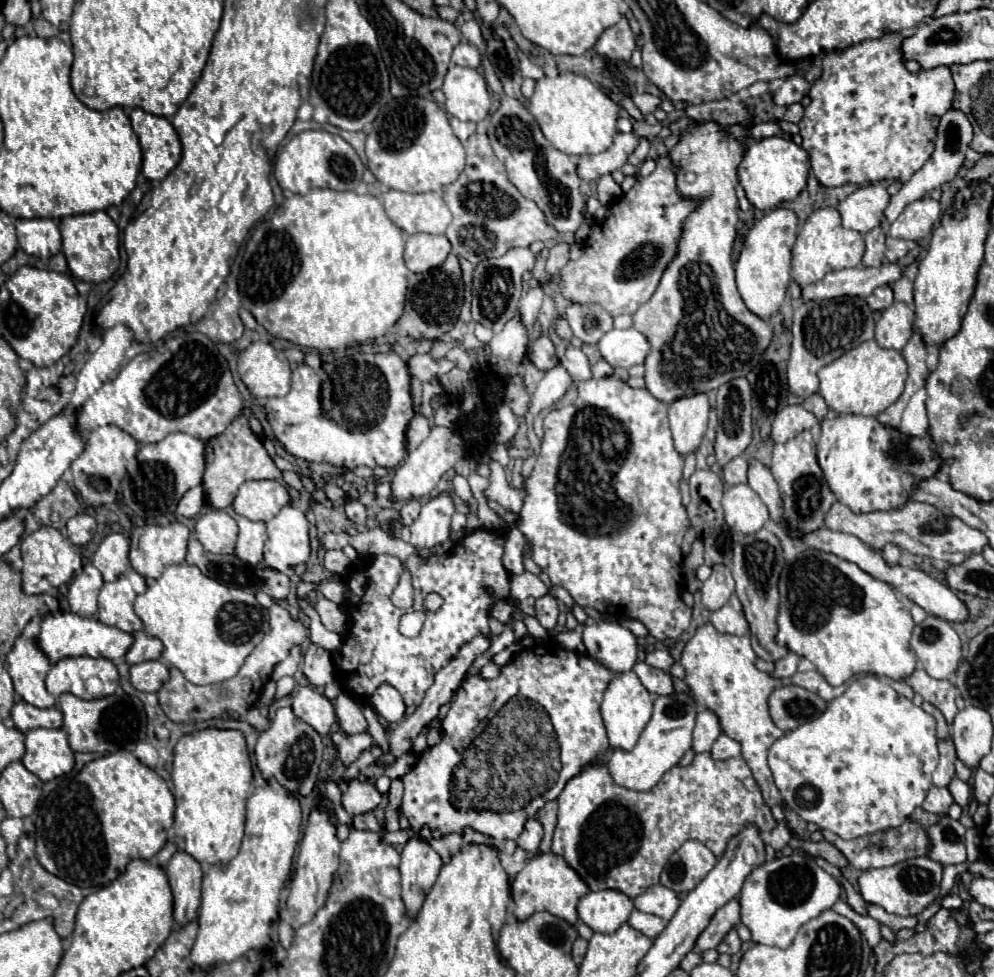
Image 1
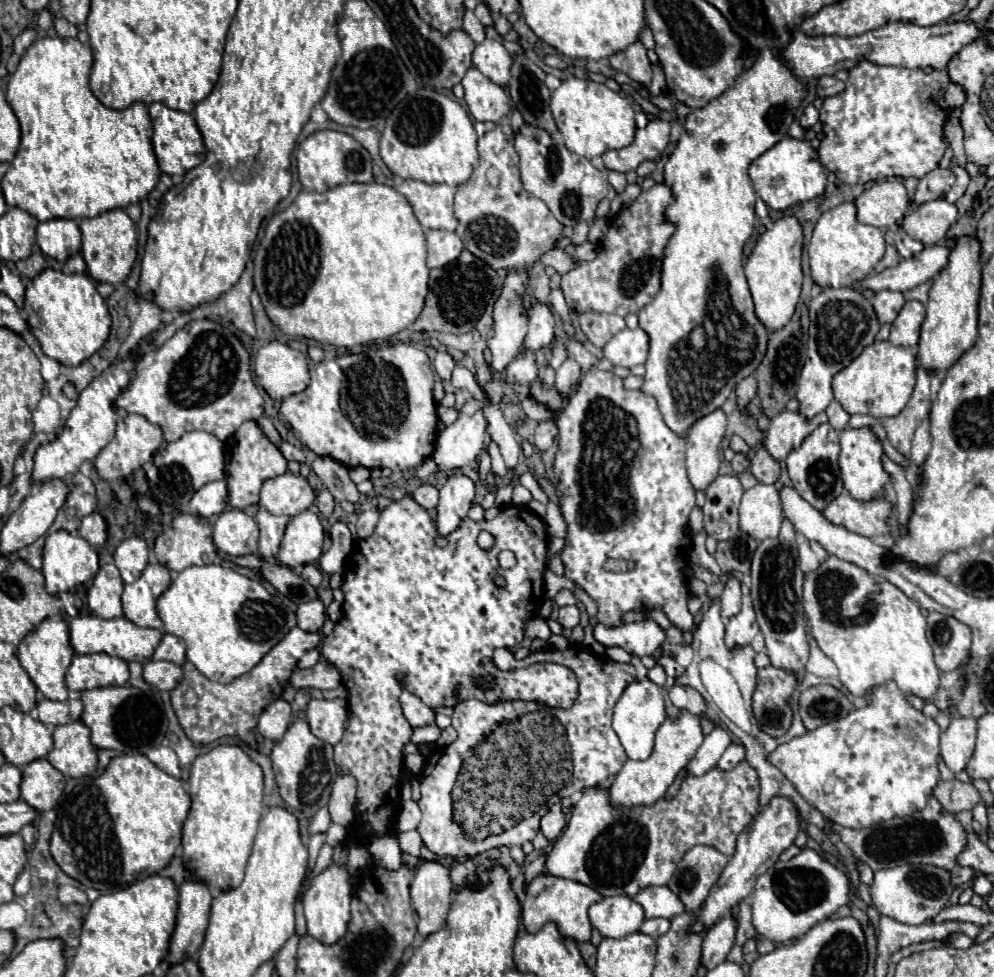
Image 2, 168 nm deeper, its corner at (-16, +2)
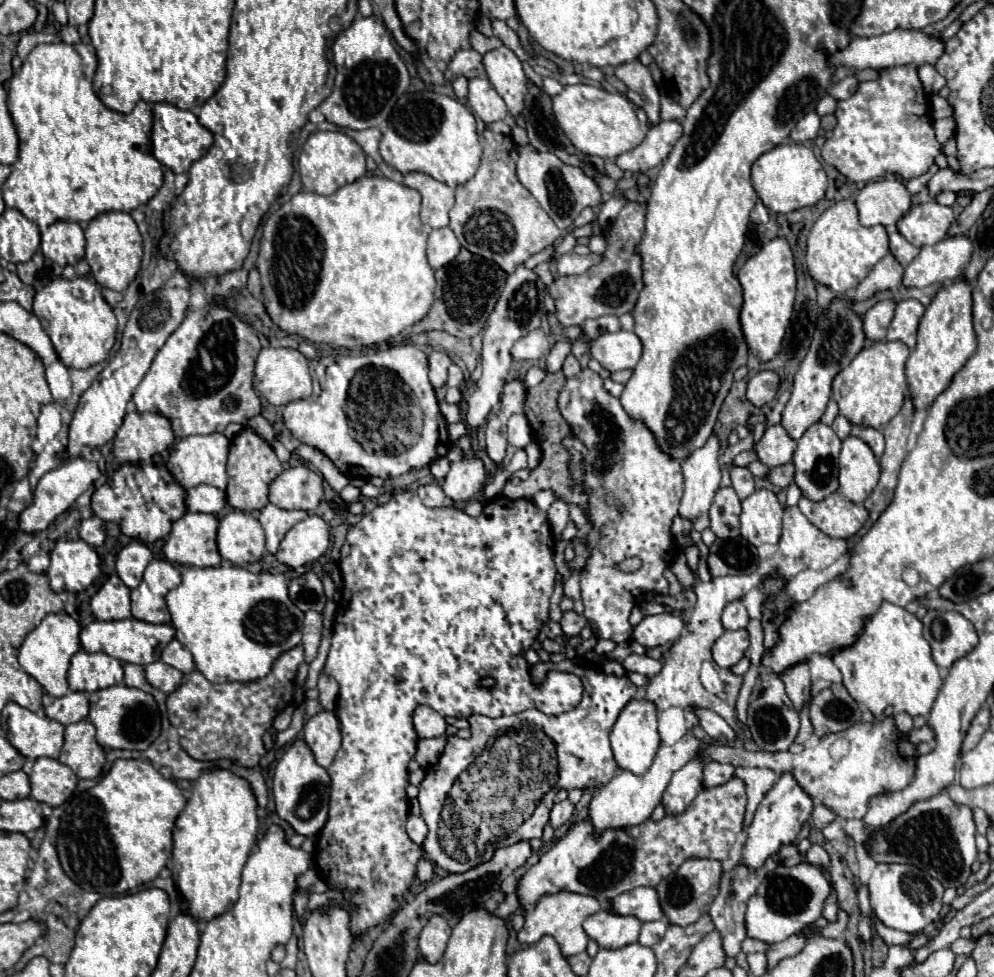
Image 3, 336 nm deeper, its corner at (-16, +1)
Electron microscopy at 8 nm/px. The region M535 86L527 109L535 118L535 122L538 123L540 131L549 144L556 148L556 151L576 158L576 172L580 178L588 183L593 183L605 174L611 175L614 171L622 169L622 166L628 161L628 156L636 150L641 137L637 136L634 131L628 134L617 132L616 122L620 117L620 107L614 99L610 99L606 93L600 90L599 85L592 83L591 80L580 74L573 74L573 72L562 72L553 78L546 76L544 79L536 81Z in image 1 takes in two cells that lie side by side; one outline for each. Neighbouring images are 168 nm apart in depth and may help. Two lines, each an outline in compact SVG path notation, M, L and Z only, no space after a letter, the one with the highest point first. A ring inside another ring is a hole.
M562 72L553 78L546 76L536 81L535 86L527 109L556 151L577 158L584 154L600 154L609 148L617 134L620 107L600 90L599 85L580 74Z
M634 131L628 134L617 132L612 144L604 152L584 154L576 158L578 176L588 183L593 183L605 174L611 175L614 171L620 171L627 163L628 156L636 150L640 138Z

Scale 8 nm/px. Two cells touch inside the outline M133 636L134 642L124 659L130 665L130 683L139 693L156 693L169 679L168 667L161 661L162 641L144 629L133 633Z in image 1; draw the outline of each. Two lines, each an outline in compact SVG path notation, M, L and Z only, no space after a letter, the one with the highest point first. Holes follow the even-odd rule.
M139 630L133 633L134 642L125 656L128 665L138 664L150 660L161 660L164 646L162 641L154 636L150 636L146 631Z
M150 660L130 665L129 679L137 692L156 693L168 683L168 667L161 660Z

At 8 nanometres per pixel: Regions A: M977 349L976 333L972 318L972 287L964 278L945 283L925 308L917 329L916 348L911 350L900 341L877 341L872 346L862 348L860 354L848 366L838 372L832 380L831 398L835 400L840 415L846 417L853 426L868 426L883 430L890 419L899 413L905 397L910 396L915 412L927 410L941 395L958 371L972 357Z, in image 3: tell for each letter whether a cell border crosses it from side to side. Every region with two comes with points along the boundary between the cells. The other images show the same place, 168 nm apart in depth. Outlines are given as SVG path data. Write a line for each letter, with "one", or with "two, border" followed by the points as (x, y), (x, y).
A: two, border (911, 350), (903, 364), (908, 394)

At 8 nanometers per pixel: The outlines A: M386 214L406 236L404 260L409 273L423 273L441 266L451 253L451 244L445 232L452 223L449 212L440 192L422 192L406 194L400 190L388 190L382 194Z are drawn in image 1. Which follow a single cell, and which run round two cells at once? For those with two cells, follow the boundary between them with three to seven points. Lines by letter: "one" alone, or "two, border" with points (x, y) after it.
A: two, border (444, 235), (419, 232), (406, 236)

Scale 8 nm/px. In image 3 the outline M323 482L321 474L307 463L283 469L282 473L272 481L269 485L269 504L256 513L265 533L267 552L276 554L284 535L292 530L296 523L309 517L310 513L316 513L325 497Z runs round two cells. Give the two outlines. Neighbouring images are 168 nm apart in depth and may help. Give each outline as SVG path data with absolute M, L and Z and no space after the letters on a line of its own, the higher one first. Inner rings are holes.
M307 463L290 466L269 485L269 503L286 510L316 513L324 501L321 474Z
M269 503L257 514L262 530L265 533L265 547L267 552L276 554L280 541L292 527L309 517L309 511L286 510Z

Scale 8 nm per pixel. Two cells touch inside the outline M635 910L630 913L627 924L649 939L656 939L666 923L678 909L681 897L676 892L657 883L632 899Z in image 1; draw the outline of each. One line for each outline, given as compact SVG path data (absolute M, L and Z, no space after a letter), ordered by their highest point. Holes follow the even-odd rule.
M657 883L650 886L636 898L632 899L635 910L658 916L668 923L674 916L681 902L681 897L676 895L676 892Z
M639 910L630 913L627 924L649 939L656 939L663 932L666 925L664 920L658 918L658 916L639 912Z

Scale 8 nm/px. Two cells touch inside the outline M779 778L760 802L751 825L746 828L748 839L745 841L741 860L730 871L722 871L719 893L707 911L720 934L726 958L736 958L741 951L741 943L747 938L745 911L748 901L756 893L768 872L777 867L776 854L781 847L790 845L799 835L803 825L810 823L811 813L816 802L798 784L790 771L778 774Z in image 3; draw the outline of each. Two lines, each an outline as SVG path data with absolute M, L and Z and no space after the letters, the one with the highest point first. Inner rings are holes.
M790 771L778 776L772 789L760 802L751 825L746 828L748 839L743 846L742 859L739 863L745 864L750 869L758 869L768 857L776 857L781 847L792 844L803 825L810 823L812 808L816 805L815 800L804 791Z
M770 856L758 869L750 869L750 867L747 867L745 864L737 863L730 871L722 871L719 893L716 895L707 914L712 918L715 931L718 931L718 934L720 934L726 958L736 958L738 953L740 953L741 943L747 938L745 911L748 901L752 898L752 895L756 893L756 890L758 890L765 875L767 875L768 872L772 872L773 869L777 867L777 864L776 857Z

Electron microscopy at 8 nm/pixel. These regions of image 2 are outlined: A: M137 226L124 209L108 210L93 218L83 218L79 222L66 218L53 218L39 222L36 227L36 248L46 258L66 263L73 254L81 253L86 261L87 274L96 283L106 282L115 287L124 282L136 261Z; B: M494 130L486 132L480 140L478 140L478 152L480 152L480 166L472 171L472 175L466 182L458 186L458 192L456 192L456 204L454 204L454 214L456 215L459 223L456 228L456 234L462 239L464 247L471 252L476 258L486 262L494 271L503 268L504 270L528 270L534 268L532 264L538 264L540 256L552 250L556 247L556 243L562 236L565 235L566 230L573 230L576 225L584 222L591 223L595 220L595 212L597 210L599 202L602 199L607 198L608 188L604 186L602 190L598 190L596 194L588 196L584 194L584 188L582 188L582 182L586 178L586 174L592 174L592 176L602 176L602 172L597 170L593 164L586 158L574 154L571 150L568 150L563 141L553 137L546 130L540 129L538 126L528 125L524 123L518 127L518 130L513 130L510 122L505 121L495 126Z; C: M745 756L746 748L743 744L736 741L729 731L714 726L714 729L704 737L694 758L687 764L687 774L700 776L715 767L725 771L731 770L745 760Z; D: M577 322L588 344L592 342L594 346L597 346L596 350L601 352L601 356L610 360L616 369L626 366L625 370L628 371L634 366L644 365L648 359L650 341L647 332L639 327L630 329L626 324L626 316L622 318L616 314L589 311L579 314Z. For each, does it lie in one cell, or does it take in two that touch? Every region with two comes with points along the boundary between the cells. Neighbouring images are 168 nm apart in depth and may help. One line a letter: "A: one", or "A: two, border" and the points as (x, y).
A: two, border (78, 222), (80, 237), (81, 252)
B: two, border (515, 130), (514, 149), (518, 157), (522, 185), (539, 197), (567, 228)
C: two, border (734, 739), (717, 760), (717, 766)
D: two, border (627, 327), (618, 331), (600, 350)

